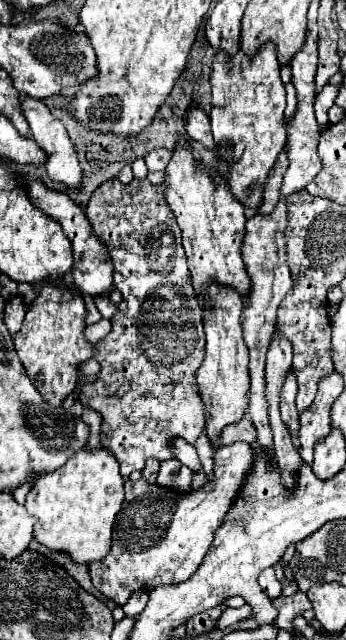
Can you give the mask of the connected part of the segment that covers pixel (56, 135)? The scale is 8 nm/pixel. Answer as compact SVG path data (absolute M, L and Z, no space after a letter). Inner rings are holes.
M24 96L22 98L22 112L30 124L30 132L32 132L32 138L36 138L38 146L50 156L46 160L46 170L48 170L48 176L54 180L54 182L62 182L66 184L68 188L78 188L80 186L80 180L82 180L82 168L78 164L78 156L76 150L70 141L68 132L62 124L62 120L54 118L50 108L44 104L44 102L36 102L34 98L28 98Z

